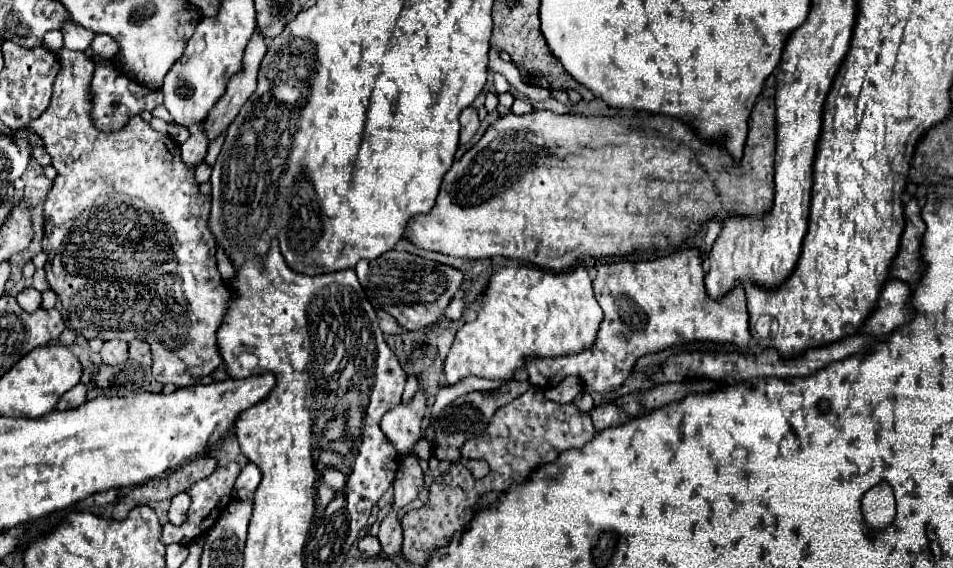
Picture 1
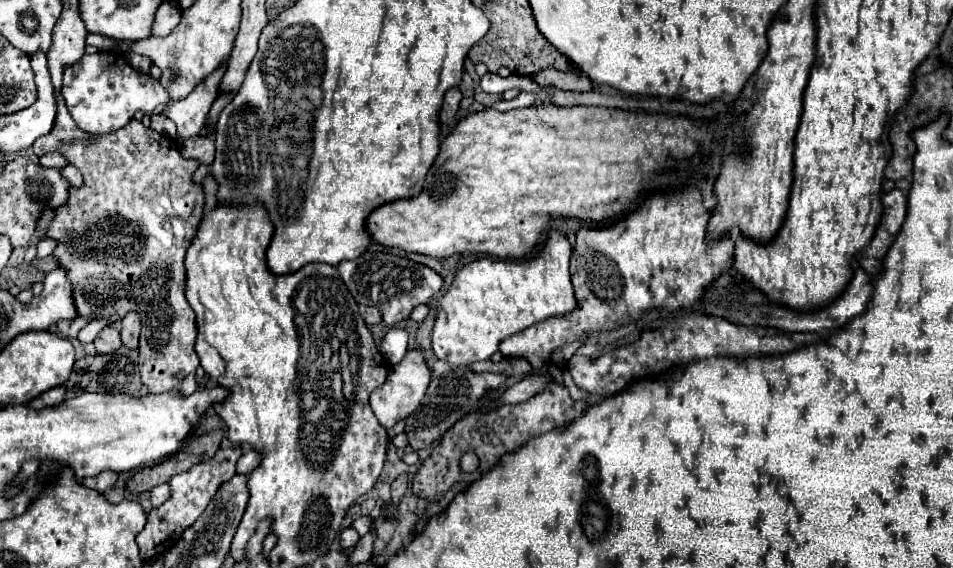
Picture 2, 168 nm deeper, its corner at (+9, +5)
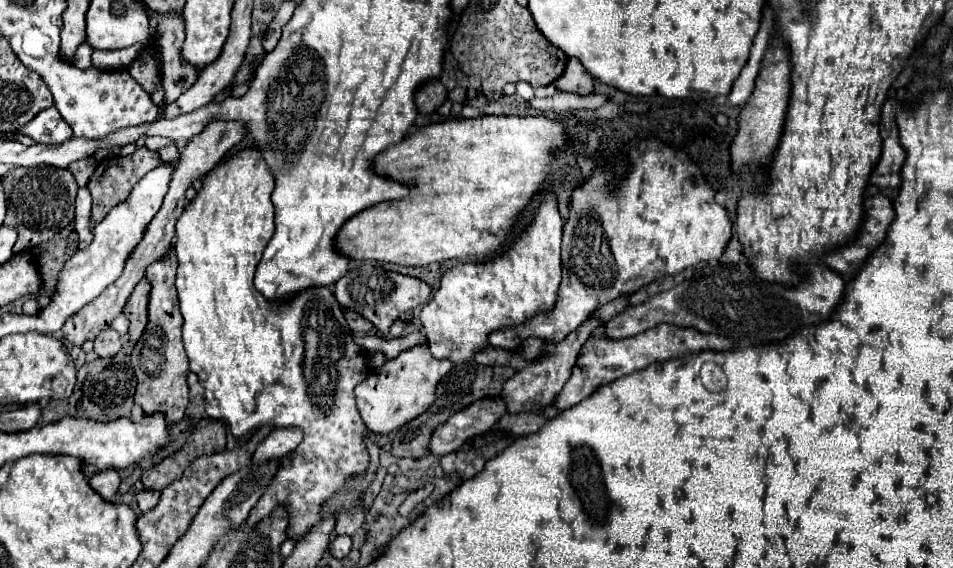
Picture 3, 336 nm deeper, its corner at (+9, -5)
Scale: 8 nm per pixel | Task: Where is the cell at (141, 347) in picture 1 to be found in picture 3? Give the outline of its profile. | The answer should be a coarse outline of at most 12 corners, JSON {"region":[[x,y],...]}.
{"region":[[140,280],[124,306],[130,340],[148,322],[148,280]]}

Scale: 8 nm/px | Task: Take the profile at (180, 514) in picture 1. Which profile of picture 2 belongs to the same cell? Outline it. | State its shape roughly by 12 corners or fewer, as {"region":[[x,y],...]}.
{"region":[[160,484],[150,492],[154,506],[170,498],[170,486]]}

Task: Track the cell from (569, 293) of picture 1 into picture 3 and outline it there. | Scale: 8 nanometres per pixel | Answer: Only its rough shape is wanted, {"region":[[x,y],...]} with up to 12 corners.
{"region":[[552,188],[488,262],[452,266],[422,308],[434,358],[556,302],[562,218]]}

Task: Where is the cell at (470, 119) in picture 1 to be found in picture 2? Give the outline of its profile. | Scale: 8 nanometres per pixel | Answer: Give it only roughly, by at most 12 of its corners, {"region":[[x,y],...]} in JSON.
{"region":[[458,88],[448,90],[440,120],[452,126],[460,108],[462,94]]}

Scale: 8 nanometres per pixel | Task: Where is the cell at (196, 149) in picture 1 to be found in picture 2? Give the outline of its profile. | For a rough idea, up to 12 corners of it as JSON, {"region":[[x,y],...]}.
{"region":[[224,64],[168,106],[176,140],[200,136],[218,96]]}

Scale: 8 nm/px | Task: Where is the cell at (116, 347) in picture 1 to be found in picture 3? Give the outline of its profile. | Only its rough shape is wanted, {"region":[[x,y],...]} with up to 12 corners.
{"region":[[112,328],[94,338],[94,352],[112,358],[122,348],[122,336]]}

